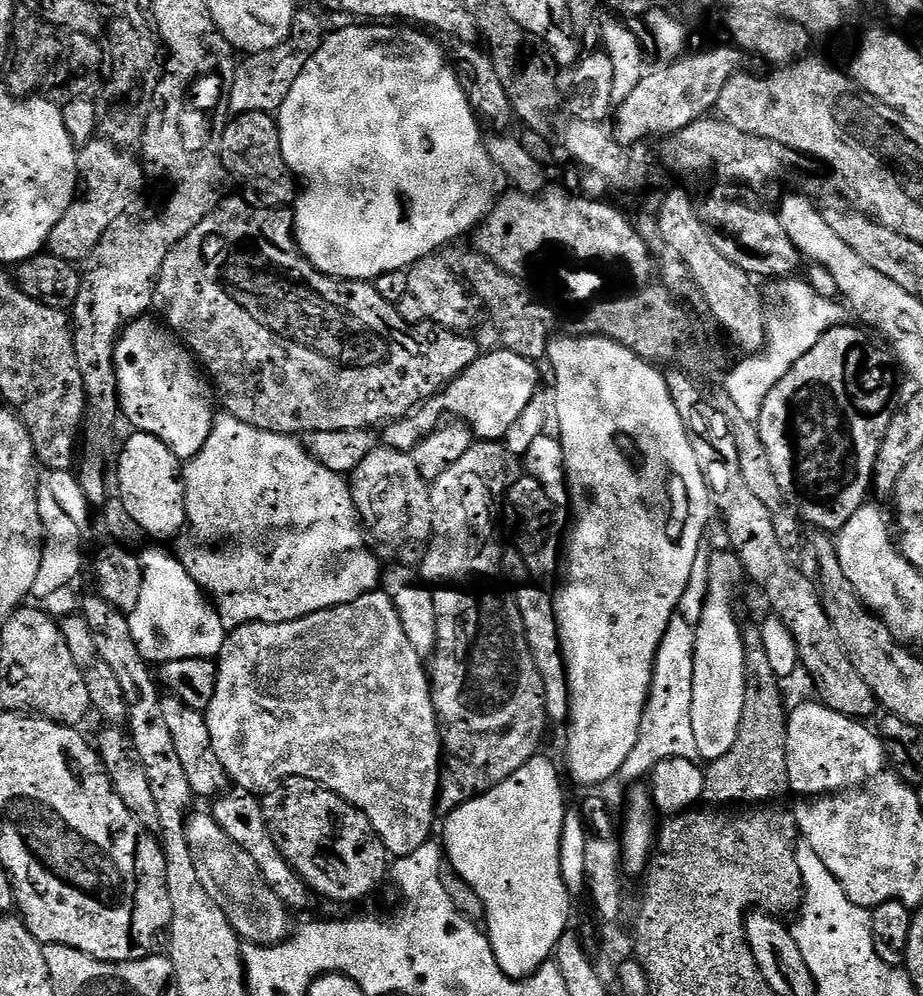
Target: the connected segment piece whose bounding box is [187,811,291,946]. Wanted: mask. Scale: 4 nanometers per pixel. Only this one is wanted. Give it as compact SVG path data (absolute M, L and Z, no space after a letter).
M204 811L189 817L187 842L202 888L222 907L222 912L245 943L270 946L288 938L291 931L289 908L266 884L254 858L218 826L211 813Z

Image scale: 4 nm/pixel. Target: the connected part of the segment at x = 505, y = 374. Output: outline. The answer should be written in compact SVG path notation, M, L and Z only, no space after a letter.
M507 350L499 351L485 351L461 376L454 378L431 400L425 400L419 408L400 420L391 421L383 429L383 443L399 452L411 452L416 443L439 428L445 418L455 418L467 424L477 441L503 441L506 430L510 430L510 426L518 422L522 410L530 406L537 392L541 391L542 384L540 372L536 369L539 368L537 361L527 360L522 358L522 354L514 354Z

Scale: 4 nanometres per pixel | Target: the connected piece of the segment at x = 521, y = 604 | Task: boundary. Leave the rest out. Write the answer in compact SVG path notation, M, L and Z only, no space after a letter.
M540 586L520 588L514 592L516 608L524 623L526 642L530 646L530 654L534 658L534 666L538 674L542 674L544 693L546 694L546 710L548 719L553 725L563 725L568 718L568 678L564 667L564 654L560 651L560 627L556 621L556 605L553 597L547 596Z

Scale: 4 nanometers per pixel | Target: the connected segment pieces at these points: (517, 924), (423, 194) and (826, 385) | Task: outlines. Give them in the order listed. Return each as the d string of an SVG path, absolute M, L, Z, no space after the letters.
M537 754L526 762L526 766L521 766L519 770L514 770L510 778L503 780L498 786L494 786L488 792L482 792L475 796L470 802L458 806L453 812L447 813L444 824L444 840L442 839L442 848L446 853L447 863L454 866L456 873L482 898L484 903L484 920L486 935L488 941L492 943L494 958L498 966L511 980L523 980L533 976L544 964L553 959L556 947L560 945L560 939L564 937L565 932L569 931L572 920L572 896L568 893L568 884L564 881L564 868L560 865L560 839L564 836L564 788L560 785L560 772L556 769L556 764L552 760L547 760L544 754Z
M392 26L368 27L372 28L340 28L337 32L329 31L325 35L320 48L310 56L298 80L294 82L289 96L282 104L278 113L278 123L282 138L282 154L293 177L302 181L303 191L294 201L294 231L301 252L319 272L325 272L328 276L334 276L338 280L372 282L384 272L407 270L412 267L415 260L433 255L437 250L459 241L463 237L460 236L463 232L471 233L491 212L492 205L498 199L498 191L496 192L498 173L488 153L485 133L480 133L481 121L472 107L465 85L464 88L460 85L460 80L456 77L457 69L450 63L445 49L443 52L430 37L423 36L428 34L412 26L401 27L404 28L401 32L396 28L388 28Z
M845 322L821 334L818 342L786 370L760 407L758 437L766 448L779 489L801 521L808 526L813 524L824 534L840 533L869 499L878 450L897 410L896 395L900 392L902 368L895 355L887 347L879 348L863 327L857 327Z

